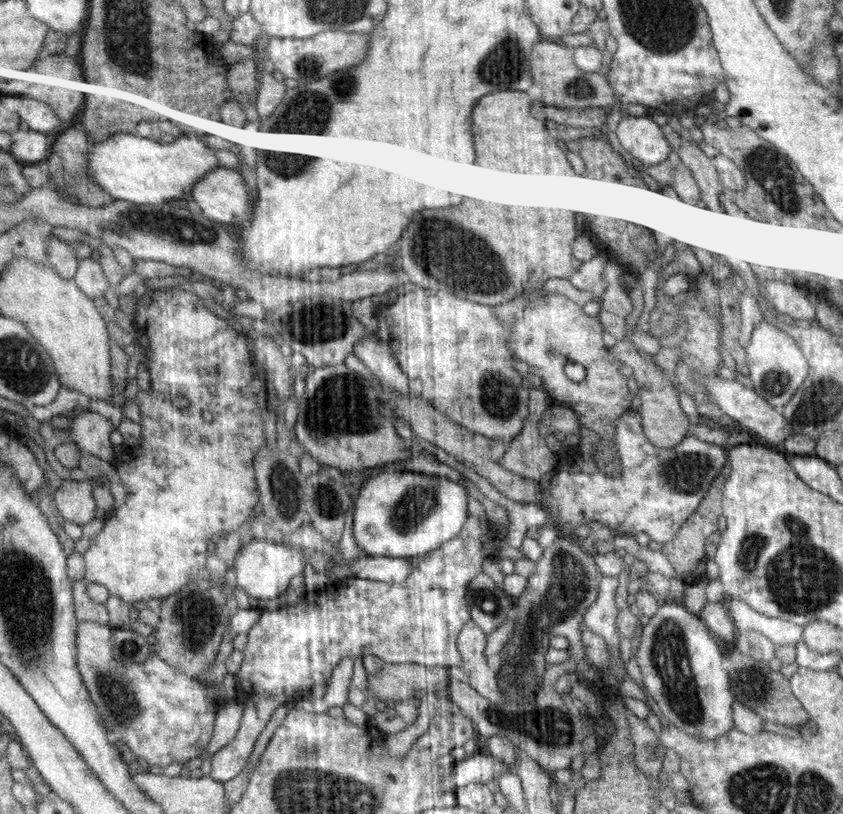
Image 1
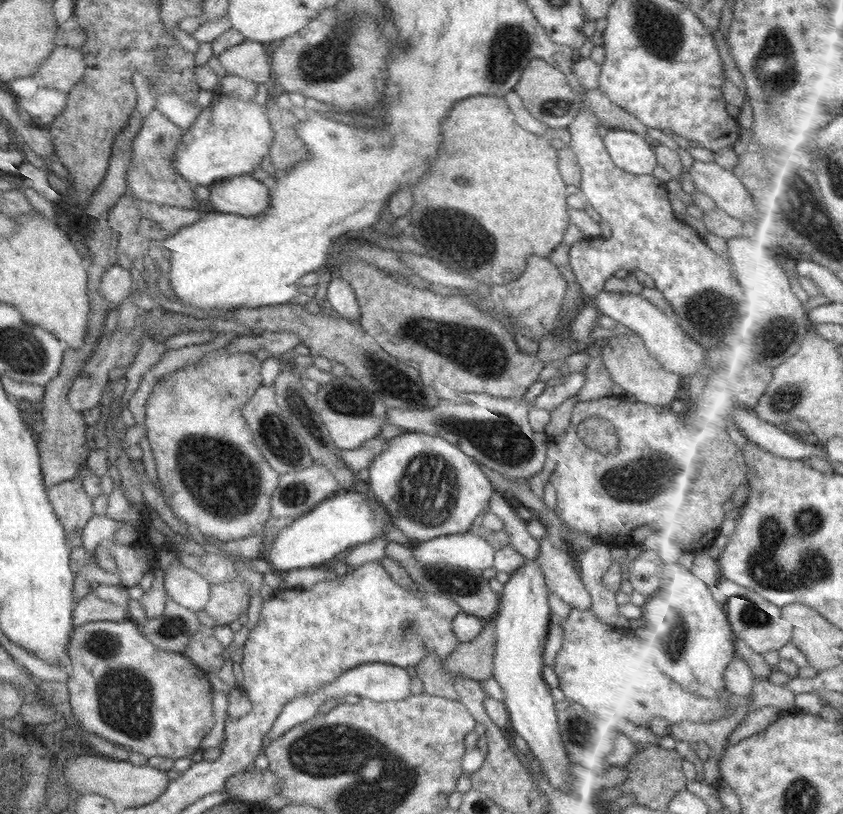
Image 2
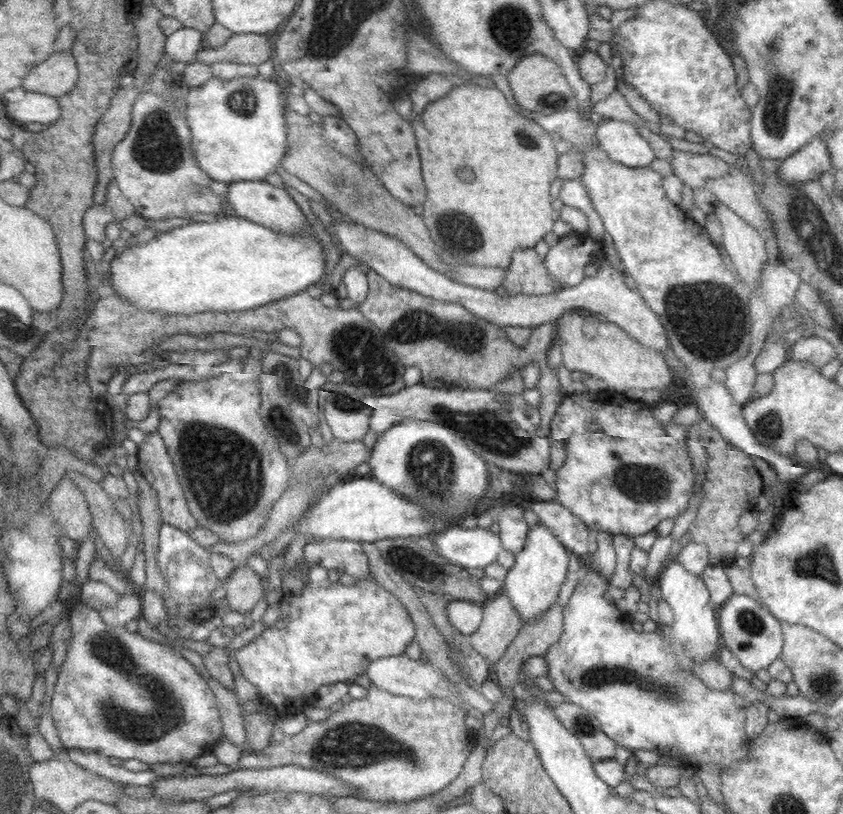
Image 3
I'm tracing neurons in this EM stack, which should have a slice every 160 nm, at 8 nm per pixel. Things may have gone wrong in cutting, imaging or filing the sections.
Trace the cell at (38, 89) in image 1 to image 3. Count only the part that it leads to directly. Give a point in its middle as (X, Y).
(57, 76)

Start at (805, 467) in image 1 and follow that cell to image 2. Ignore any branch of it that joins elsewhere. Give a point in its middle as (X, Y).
(771, 438)

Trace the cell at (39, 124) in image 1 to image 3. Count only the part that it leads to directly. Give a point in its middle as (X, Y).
(35, 108)

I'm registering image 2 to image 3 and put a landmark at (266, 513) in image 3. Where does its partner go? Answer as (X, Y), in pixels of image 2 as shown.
(270, 521)

